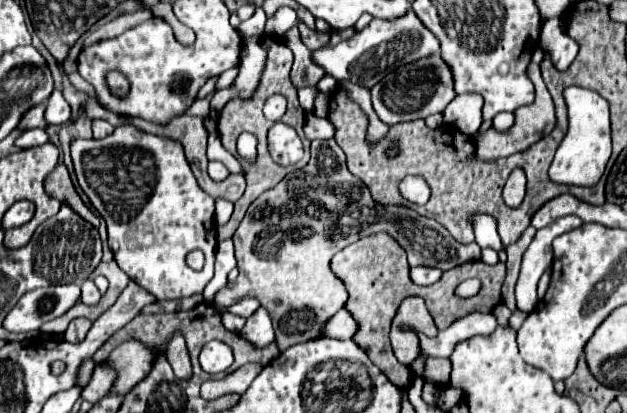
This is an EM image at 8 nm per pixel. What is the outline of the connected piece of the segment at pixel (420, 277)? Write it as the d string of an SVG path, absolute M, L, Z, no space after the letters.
M415 266L411 268L411 280L419 286L429 286L435 284L441 278L441 270L429 268L429 266Z

